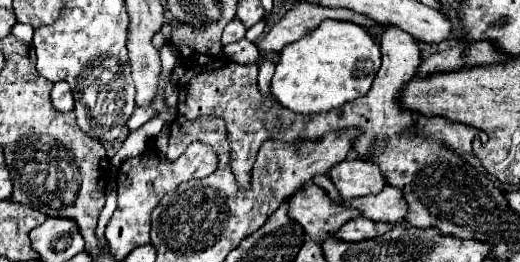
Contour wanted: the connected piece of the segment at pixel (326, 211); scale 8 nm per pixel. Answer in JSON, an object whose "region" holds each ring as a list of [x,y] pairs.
{"region":[[[314,183],[298,189],[288,199],[288,207],[288,215],[300,223],[304,233],[316,243],[334,235],[344,221],[360,215],[350,205],[336,205],[328,201],[328,195]]]}

